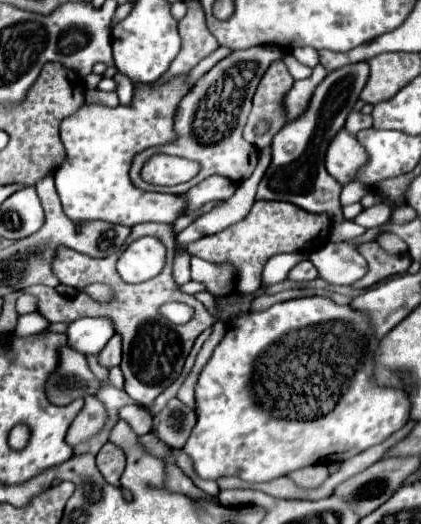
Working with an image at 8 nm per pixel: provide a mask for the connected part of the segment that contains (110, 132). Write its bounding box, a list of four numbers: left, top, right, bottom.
[56,76,192,226]

